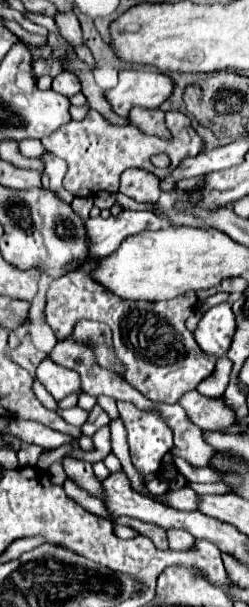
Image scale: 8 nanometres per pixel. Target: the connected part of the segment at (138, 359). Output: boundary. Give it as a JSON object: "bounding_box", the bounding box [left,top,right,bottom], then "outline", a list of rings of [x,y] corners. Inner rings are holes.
{"bounding_box":[45,266,217,404],"outline":[[[83,266],[81,270],[51,280],[47,290],[45,318],[57,340],[69,338],[79,320],[105,322],[113,332],[113,350],[125,368],[125,380],[149,400],[175,404],[181,394],[185,394],[185,388],[197,388],[197,384],[205,380],[209,372],[213,372],[217,360],[215,356],[205,354],[197,346],[193,334],[185,328],[185,320],[193,312],[195,304],[195,292],[187,292],[163,302],[121,300],[91,280],[89,266]]]}

